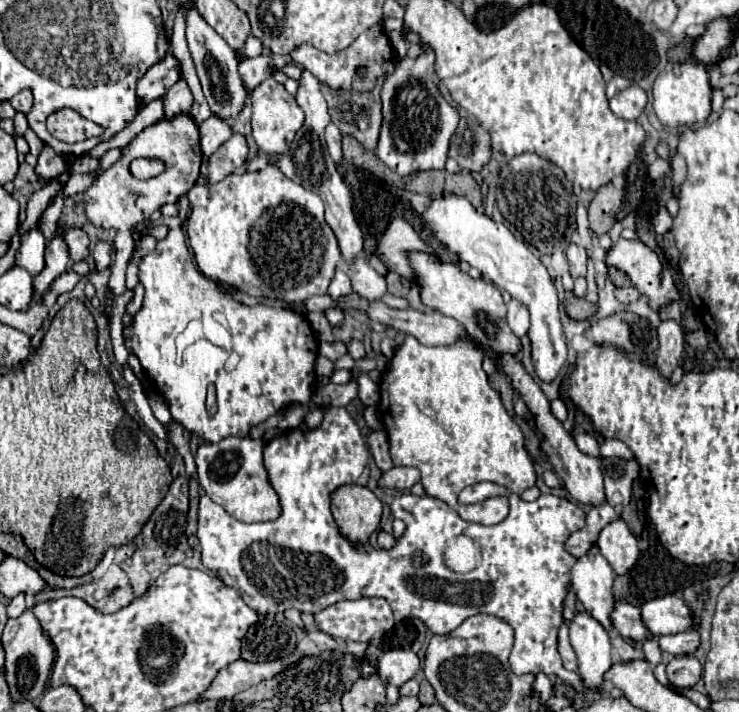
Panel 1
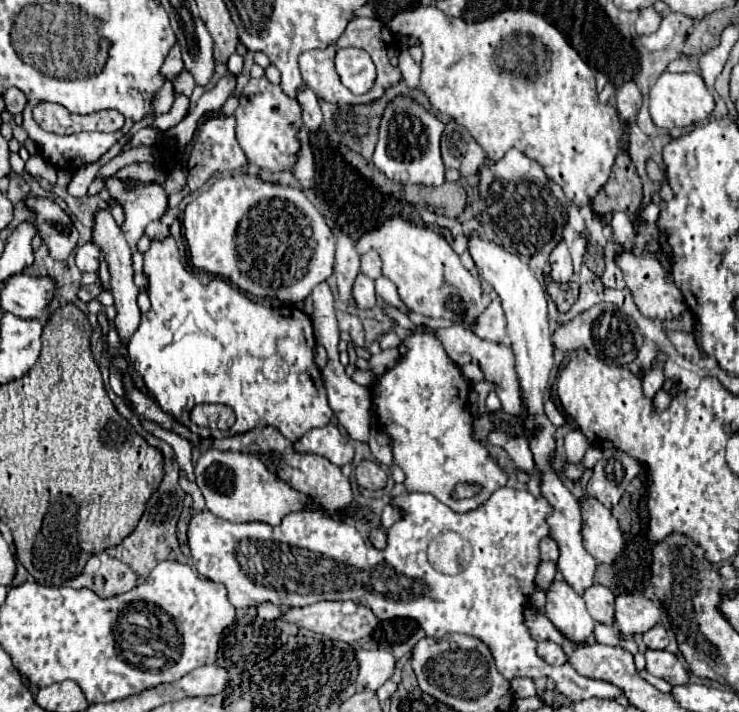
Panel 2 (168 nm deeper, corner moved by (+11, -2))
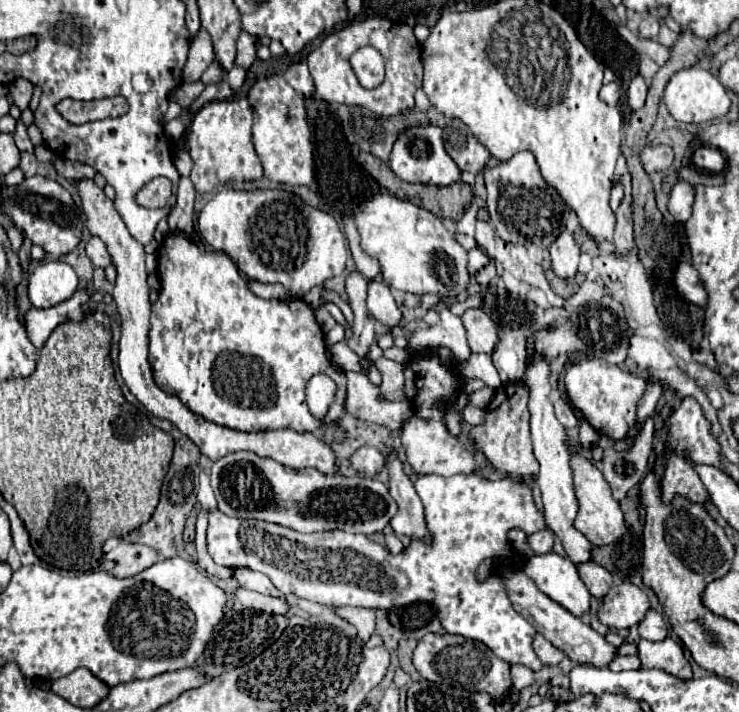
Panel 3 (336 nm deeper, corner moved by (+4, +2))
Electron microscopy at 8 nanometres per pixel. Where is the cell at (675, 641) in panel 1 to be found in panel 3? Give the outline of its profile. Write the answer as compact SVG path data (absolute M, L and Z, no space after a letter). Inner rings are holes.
M648 610L646 618L638 624L638 632L644 640L652 640L652 642L660 642L668 634L666 632L666 622L656 610Z

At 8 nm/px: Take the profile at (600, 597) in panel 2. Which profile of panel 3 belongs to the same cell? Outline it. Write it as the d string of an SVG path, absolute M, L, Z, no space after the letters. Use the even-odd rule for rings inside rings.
M590 560L586 564L580 564L578 572L580 572L580 578L586 584L588 592L596 600L604 598L604 594L608 594L608 590L612 588L612 574L606 568L598 566L594 560Z

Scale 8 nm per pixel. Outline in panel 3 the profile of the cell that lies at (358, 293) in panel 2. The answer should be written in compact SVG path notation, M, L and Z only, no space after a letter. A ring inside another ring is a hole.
M372 280L368 284L368 312L380 320L384 326L388 328L394 328L398 326L402 314L390 294L390 288L386 282L380 282L380 280Z

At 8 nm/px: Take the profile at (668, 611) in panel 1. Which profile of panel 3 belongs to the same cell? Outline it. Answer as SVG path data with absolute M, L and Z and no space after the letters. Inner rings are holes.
M622 582L612 586L608 596L602 600L598 616L602 624L622 630L640 624L648 610L650 610L648 596L632 582Z

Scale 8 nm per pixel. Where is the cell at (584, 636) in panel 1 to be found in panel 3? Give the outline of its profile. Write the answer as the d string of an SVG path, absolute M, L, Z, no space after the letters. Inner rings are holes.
M554 552L532 556L524 574L530 576L536 586L554 602L564 606L574 616L584 616L590 612L590 592L578 576L576 566Z

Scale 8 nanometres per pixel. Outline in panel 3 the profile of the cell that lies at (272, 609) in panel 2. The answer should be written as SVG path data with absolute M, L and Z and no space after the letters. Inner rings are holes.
M238 568L238 570L234 570L234 578L246 590L254 590L254 592L260 592L260 594L266 594L266 596L282 596L276 590L276 586L264 574L254 572L250 568Z

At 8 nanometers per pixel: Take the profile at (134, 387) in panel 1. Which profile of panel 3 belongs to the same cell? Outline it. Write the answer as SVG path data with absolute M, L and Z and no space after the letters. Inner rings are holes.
M200 472L200 490L198 490L198 502L202 504L202 508L208 508L210 512L216 510L216 500L214 500L214 492L208 480L206 472Z

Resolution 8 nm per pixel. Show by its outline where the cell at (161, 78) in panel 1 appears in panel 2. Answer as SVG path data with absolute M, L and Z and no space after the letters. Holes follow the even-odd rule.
M175 44L173 48L171 48L171 52L169 52L169 56L165 58L165 64L163 64L163 68L161 68L161 72L165 74L165 78L167 80L173 80L179 72L183 70L183 60L181 60L181 46L179 44Z

